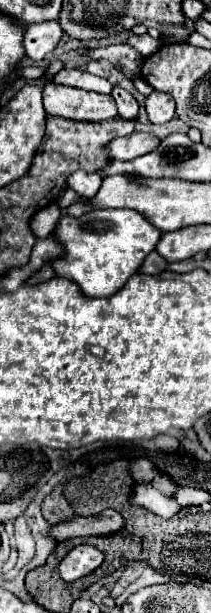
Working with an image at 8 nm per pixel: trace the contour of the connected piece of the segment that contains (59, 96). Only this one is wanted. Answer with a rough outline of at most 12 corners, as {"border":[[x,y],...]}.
{"border":[[59,86],[43,90],[51,116],[105,122],[117,116],[111,94]]}

